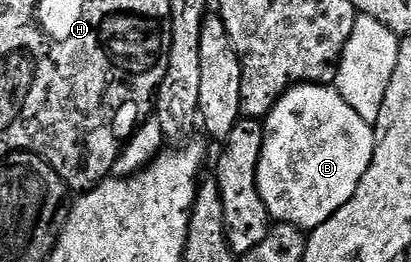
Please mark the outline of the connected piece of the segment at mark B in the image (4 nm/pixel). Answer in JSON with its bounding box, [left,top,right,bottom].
[257,84,375,230]

